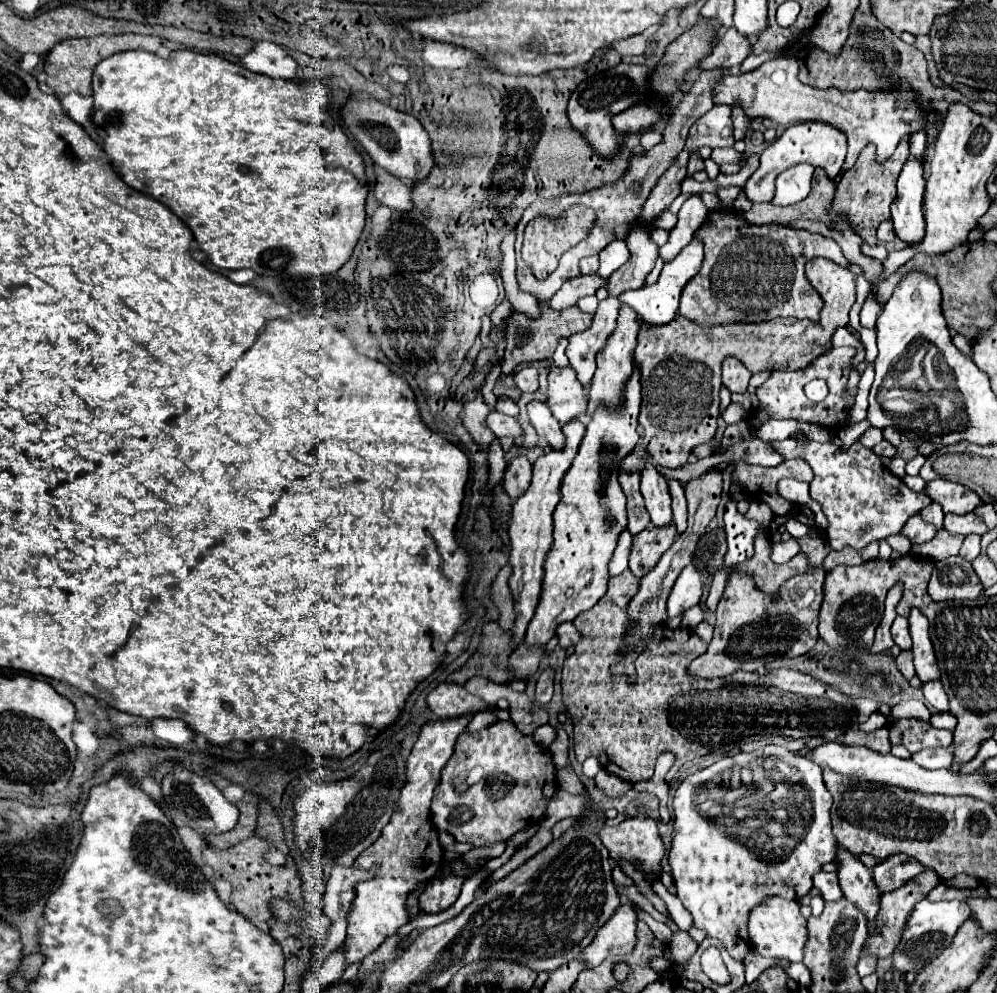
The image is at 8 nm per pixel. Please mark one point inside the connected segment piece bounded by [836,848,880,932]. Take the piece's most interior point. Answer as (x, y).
(856, 880)

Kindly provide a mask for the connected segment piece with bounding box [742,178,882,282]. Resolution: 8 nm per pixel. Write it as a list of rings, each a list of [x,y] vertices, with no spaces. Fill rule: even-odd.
[[[812,178],[812,192],[802,202],[796,202],[796,204],[784,206],[784,208],[782,206],[772,206],[770,202],[768,204],[752,204],[752,208],[742,214],[742,220],[750,222],[750,224],[780,224],[780,226],[812,230],[812,232],[820,232],[824,236],[830,236],[830,238],[834,238],[840,244],[844,256],[852,264],[860,266],[866,272],[864,274],[866,280],[874,282],[880,276],[880,272],[882,272],[882,262],[872,260],[872,258],[868,258],[868,256],[862,254],[862,250],[860,250],[862,238],[858,234],[854,234],[854,230],[852,230],[850,222],[846,222],[846,218],[842,218],[842,216],[830,216],[828,214],[830,212],[830,202],[834,198],[834,192],[836,192],[836,184],[832,180],[828,180],[828,178]]]

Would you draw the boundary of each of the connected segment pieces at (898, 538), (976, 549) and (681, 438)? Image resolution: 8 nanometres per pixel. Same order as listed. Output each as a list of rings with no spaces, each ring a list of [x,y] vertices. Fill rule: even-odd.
[[[896,534],[896,536],[890,536],[890,538],[886,538],[888,540],[888,544],[892,544],[892,548],[898,552],[898,554],[906,554],[906,552],[910,552],[910,540],[904,536],[904,534]]]
[[[976,534],[966,536],[962,550],[960,550],[960,556],[966,560],[974,560],[978,554],[980,554],[980,536],[976,536]]]
[[[814,258],[806,264],[806,276],[824,300],[818,322],[774,318],[760,324],[702,328],[678,314],[666,326],[642,326],[634,352],[642,370],[640,426],[644,428],[644,436],[640,446],[656,464],[680,468],[698,444],[714,438],[720,406],[720,368],[724,358],[734,356],[752,372],[792,372],[808,368],[814,358],[832,348],[832,334],[848,326],[848,312],[856,302],[856,274],[826,258]],[[650,418],[656,430],[650,430]]]

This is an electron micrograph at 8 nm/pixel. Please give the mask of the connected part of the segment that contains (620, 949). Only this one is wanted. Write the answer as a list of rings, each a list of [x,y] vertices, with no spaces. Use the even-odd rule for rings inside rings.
[[[624,904],[616,910],[616,914],[598,930],[596,938],[582,950],[582,958],[588,968],[602,964],[608,956],[614,954],[630,954],[636,946],[636,922],[638,912],[632,904]]]

